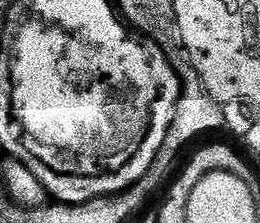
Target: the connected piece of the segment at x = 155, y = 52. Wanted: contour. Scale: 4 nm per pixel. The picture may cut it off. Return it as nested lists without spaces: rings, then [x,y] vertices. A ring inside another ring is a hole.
[[[130,33],[128,40],[138,47],[138,50],[142,51],[143,59],[146,59],[146,66],[150,71],[151,83],[154,86],[153,99],[150,101],[150,110],[146,111],[145,131],[142,131],[136,153],[131,158],[126,159],[126,162],[110,171],[97,171],[97,174],[67,173],[62,170],[62,179],[58,179],[59,169],[48,165],[43,160],[30,161],[30,159],[25,159],[22,162],[42,182],[51,196],[54,196],[58,191],[62,191],[62,195],[66,195],[66,203],[86,203],[88,200],[94,199],[94,191],[99,191],[102,195],[117,195],[118,192],[126,190],[127,187],[131,187],[136,181],[140,181],[140,177],[144,177],[144,173],[148,173],[148,169],[152,165],[152,161],[156,157],[160,145],[164,145],[164,137],[170,128],[174,111],[178,107],[180,80],[175,75],[174,69],[170,65],[170,60],[166,58],[166,54],[152,40],[138,33]],[[156,91],[162,91],[162,97],[164,97],[162,99],[162,109],[156,107]]]

